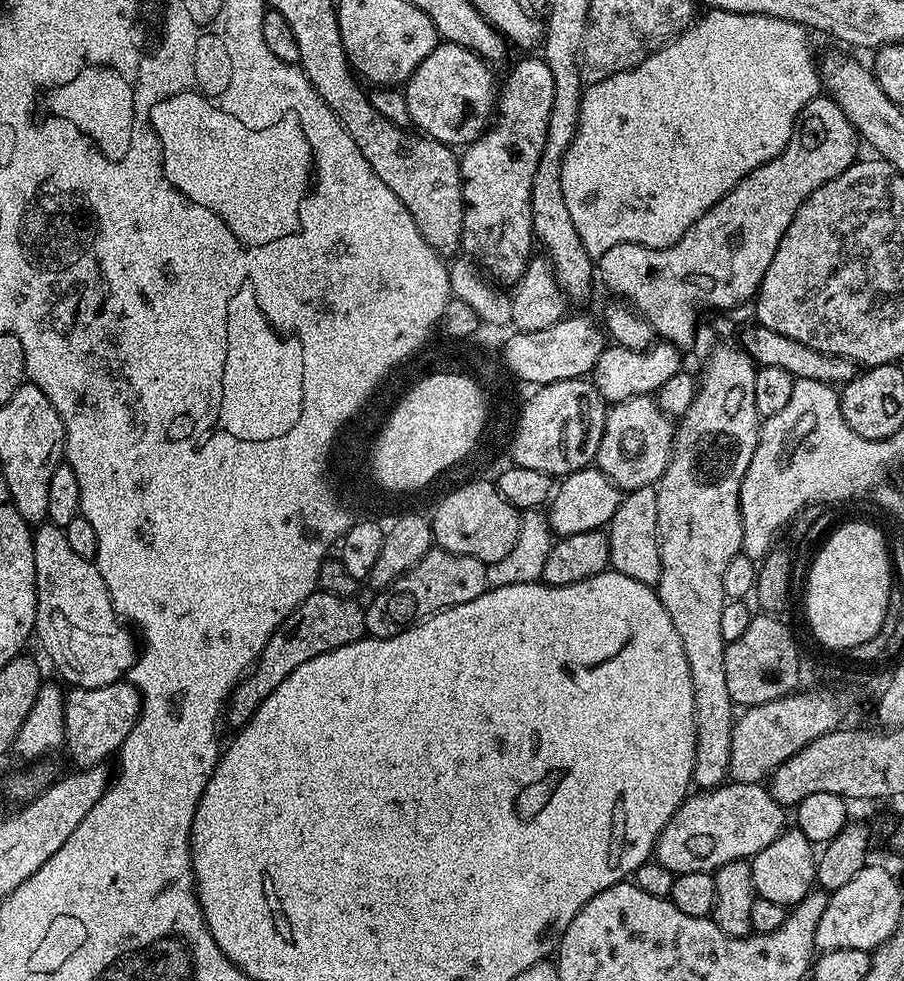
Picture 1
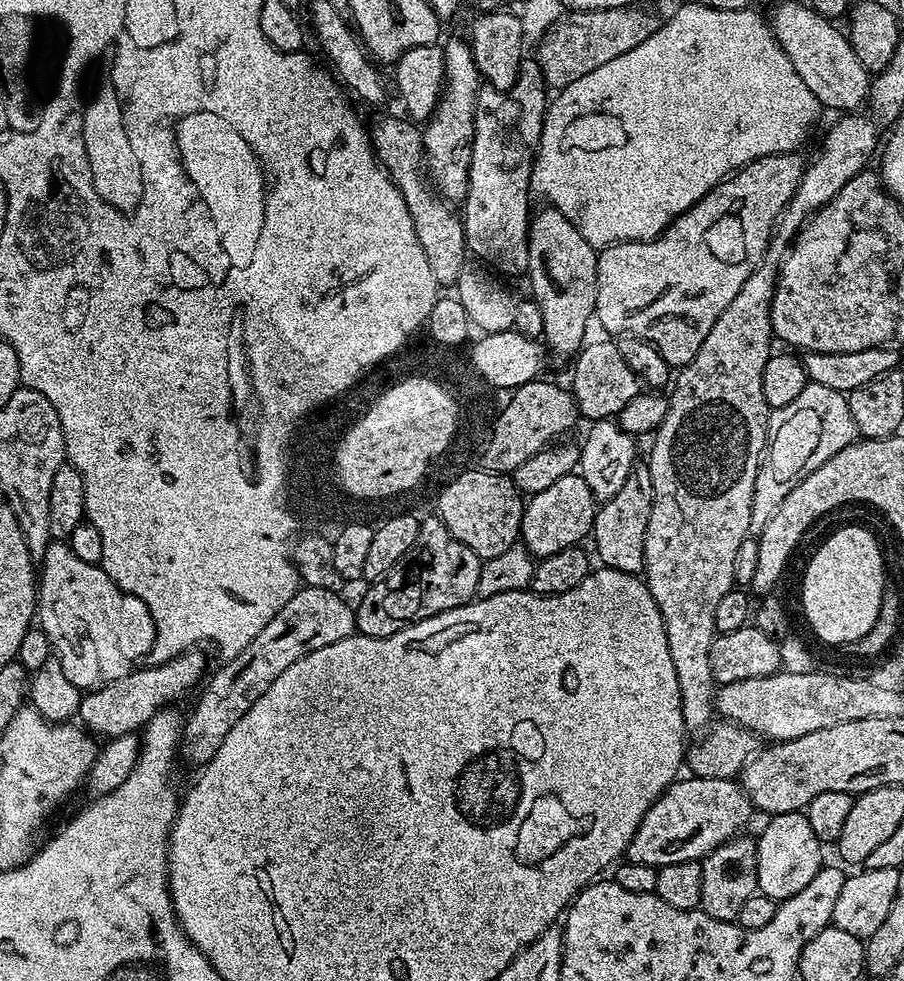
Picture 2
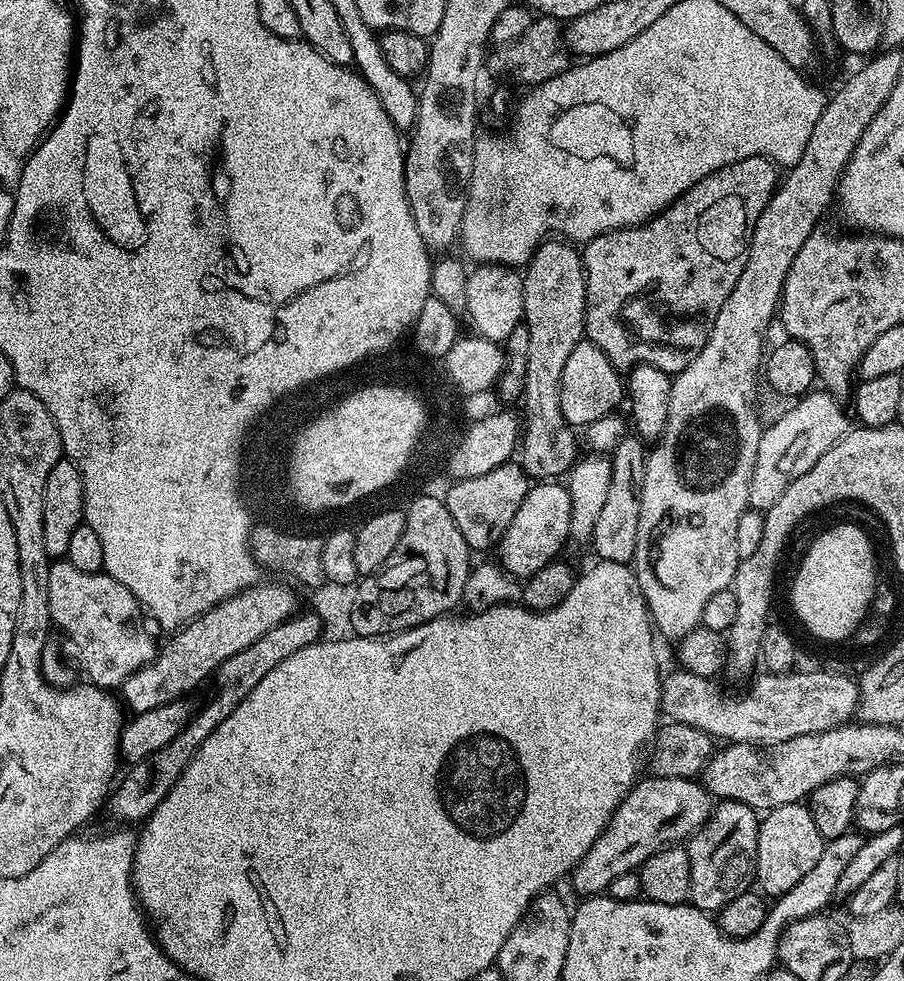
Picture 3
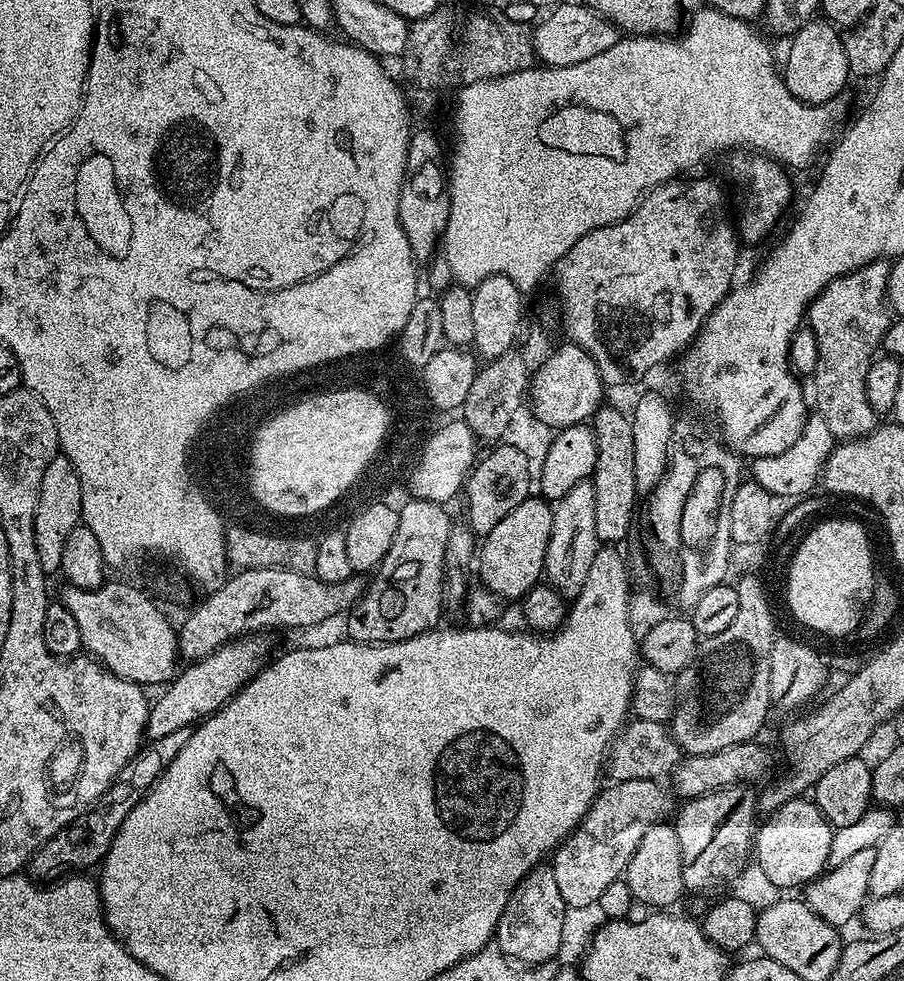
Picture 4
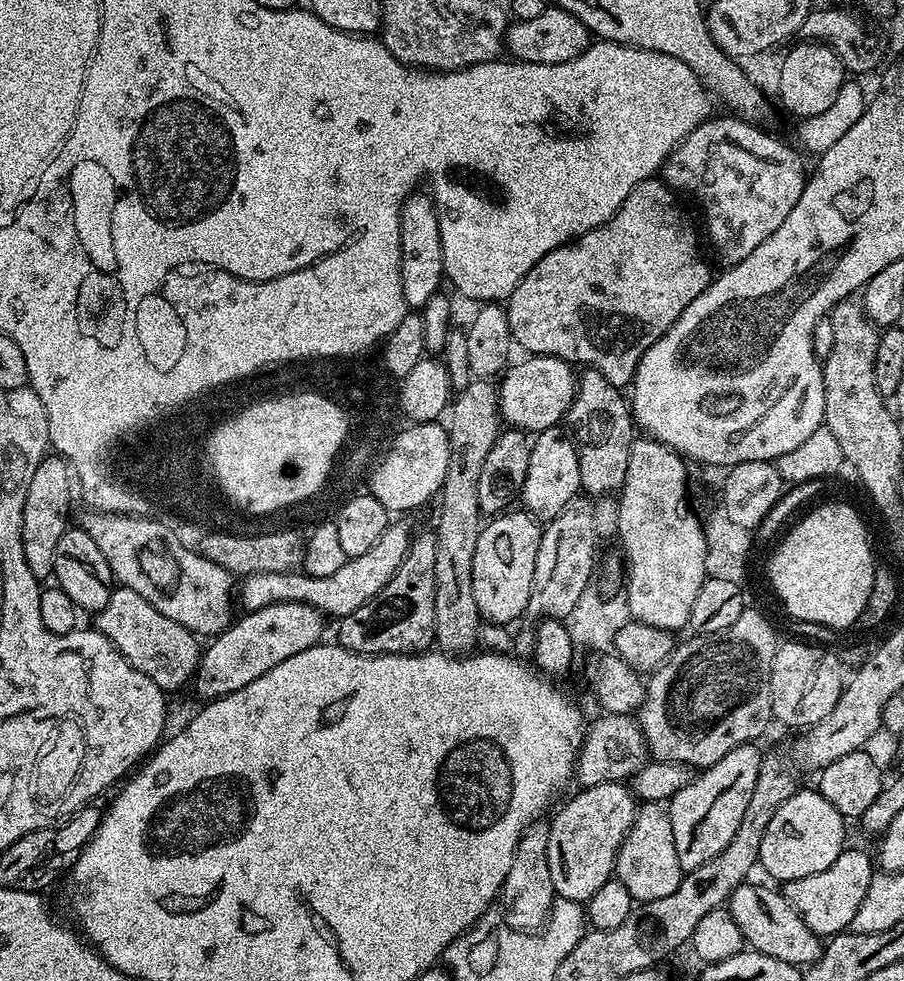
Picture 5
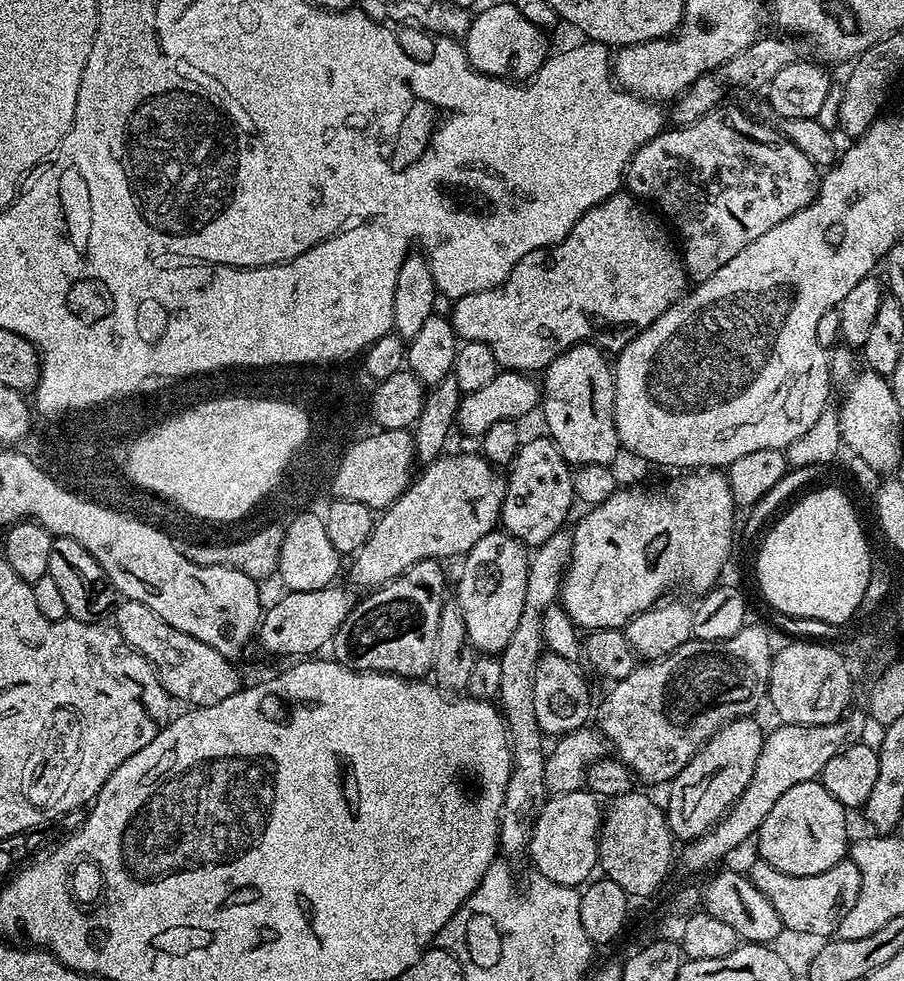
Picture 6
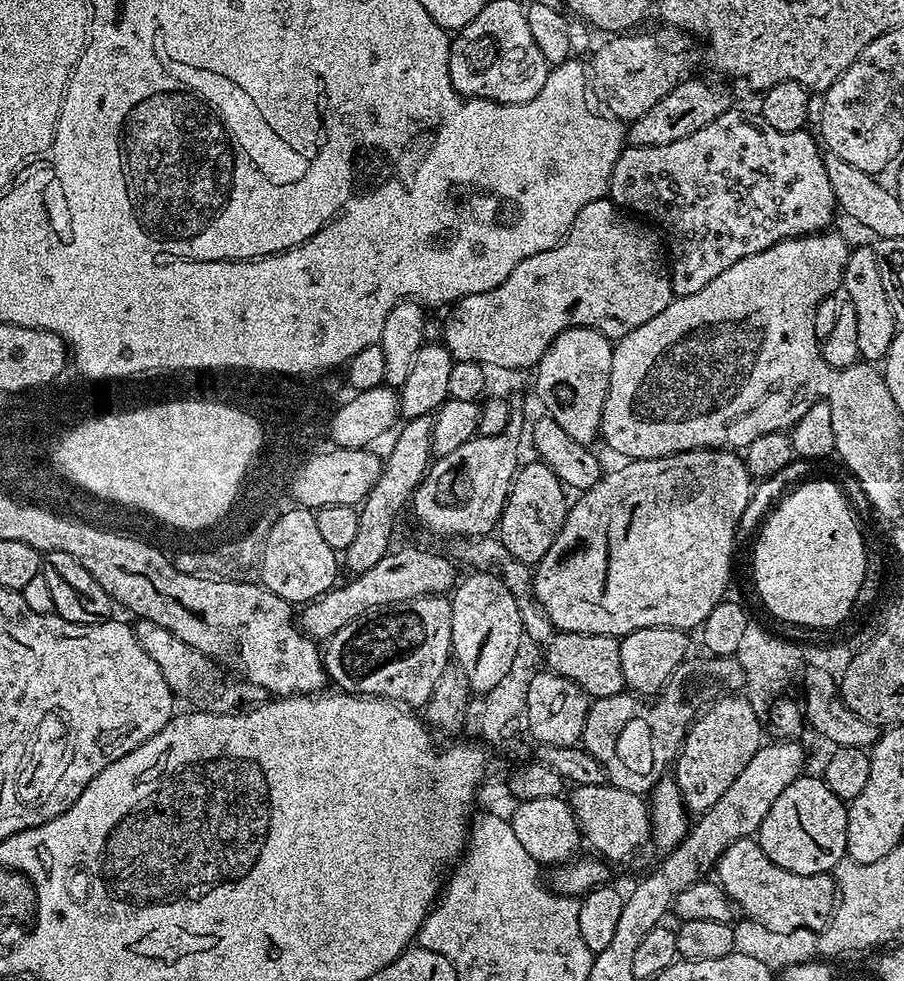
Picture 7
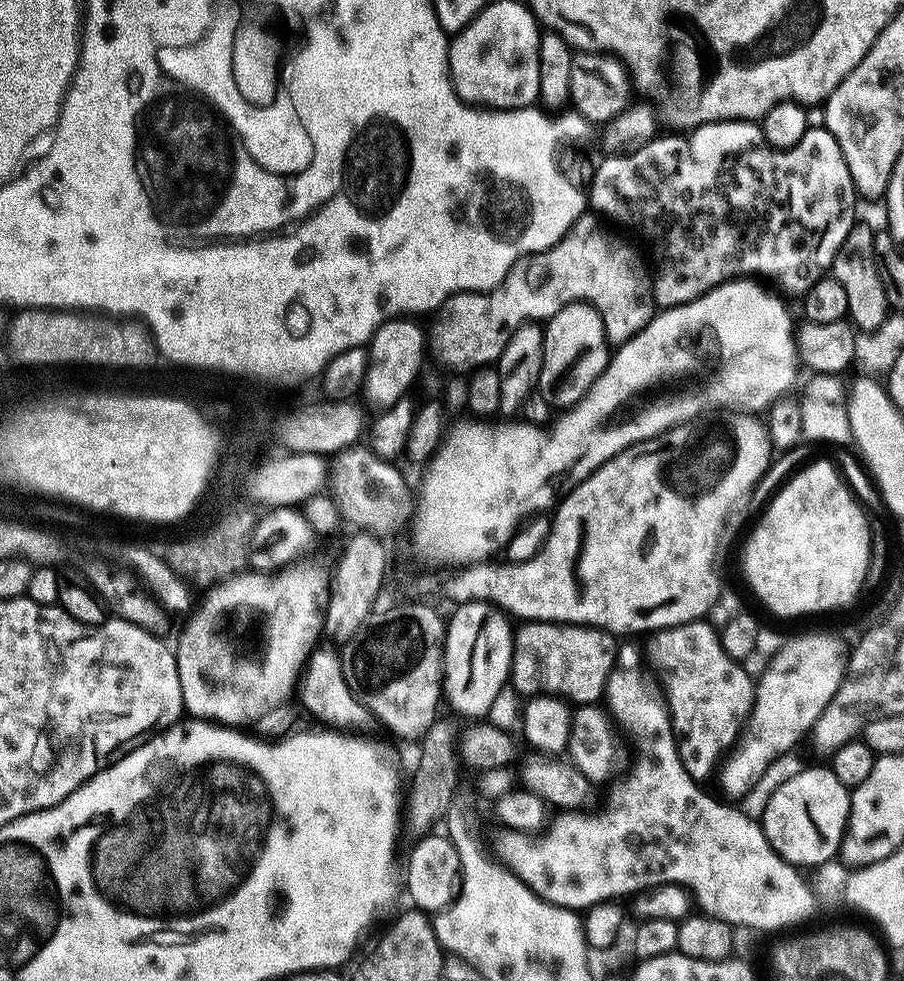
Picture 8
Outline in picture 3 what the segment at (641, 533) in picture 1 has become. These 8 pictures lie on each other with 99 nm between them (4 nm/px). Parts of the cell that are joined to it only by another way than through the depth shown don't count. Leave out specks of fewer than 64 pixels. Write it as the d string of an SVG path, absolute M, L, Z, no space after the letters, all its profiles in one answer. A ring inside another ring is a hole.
M625 434L618 442L618 446L611 452L610 459L612 461L610 490L607 492L606 502L598 514L598 522L594 522L594 534L590 547L597 552L600 560L631 565L638 542L640 495L648 461L645 441L635 434Z

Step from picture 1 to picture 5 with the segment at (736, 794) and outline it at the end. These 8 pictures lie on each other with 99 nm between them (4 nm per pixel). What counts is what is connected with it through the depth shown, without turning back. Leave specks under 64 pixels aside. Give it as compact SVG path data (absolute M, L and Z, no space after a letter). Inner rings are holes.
M619 781L599 783L598 786L579 789L577 793L549 821L547 860L555 895L559 899L584 904L604 882L613 877L617 850L632 827L638 804L631 789Z

